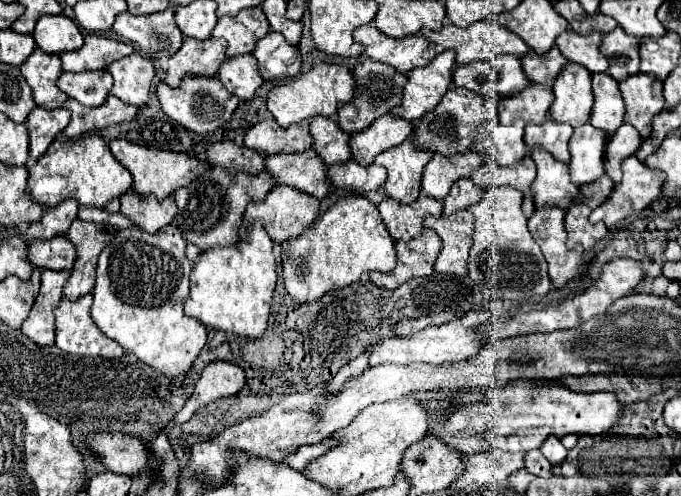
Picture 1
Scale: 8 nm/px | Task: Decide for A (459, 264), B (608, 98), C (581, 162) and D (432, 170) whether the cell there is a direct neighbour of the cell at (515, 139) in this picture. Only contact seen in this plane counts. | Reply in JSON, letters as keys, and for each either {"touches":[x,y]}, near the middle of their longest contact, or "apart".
{"A":"apart","B":"apart","C":"apart","D":{"touches":[478,152]}}

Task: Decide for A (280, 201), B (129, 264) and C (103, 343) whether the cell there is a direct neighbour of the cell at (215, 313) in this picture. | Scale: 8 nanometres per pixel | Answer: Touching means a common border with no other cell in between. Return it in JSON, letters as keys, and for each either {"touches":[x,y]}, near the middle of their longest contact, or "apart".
{"A":{"touches":[264,228]},"B":{"touches":[186,297]},"C":"apart"}

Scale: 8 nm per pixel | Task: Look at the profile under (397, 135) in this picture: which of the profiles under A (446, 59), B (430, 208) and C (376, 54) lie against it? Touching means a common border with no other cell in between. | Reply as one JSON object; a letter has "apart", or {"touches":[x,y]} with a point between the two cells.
{"A":{"touches":[402,117]},"B":"apart","C":"apart"}

